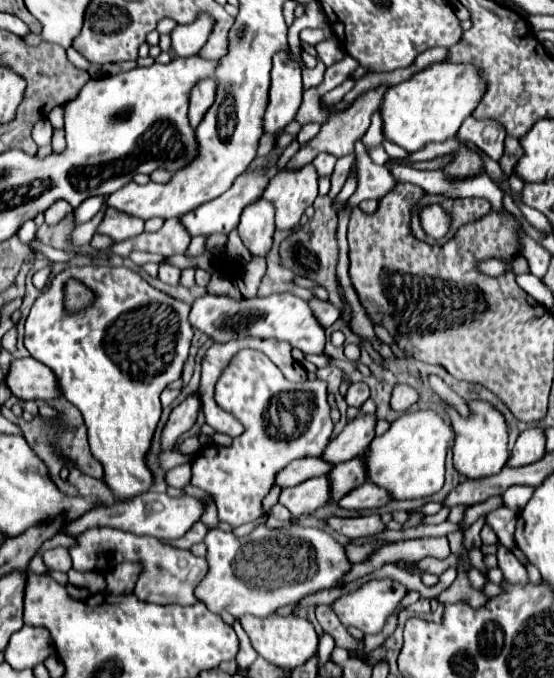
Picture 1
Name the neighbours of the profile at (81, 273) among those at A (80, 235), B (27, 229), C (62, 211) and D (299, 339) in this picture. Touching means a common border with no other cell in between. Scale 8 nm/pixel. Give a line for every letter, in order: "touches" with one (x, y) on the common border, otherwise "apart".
A: apart
B: apart
C: apart
D: touches (188, 319)

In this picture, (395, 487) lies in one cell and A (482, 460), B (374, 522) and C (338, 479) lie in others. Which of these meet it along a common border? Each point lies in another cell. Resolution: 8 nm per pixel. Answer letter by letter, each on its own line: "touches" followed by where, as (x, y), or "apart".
A: touches (454, 433)
B: apart
C: touches (364, 468)

